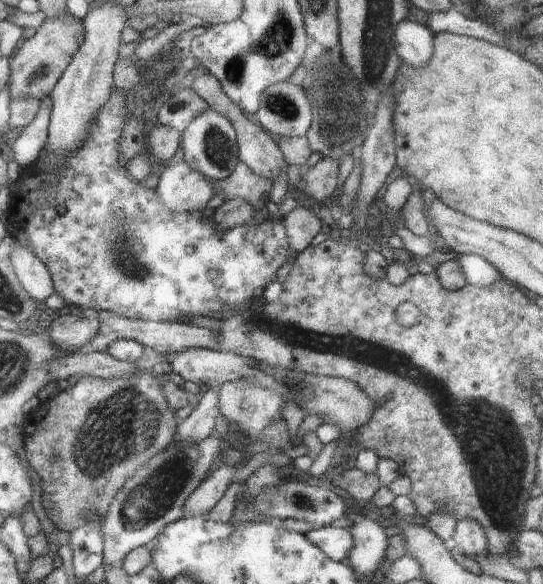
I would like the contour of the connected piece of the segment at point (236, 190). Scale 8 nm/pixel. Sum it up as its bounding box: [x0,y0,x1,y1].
[213,161,272,208]

